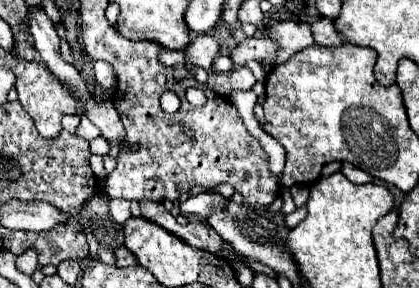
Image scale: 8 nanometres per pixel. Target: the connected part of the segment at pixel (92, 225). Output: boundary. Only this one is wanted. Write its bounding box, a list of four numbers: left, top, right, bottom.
[79,194,123,264]

